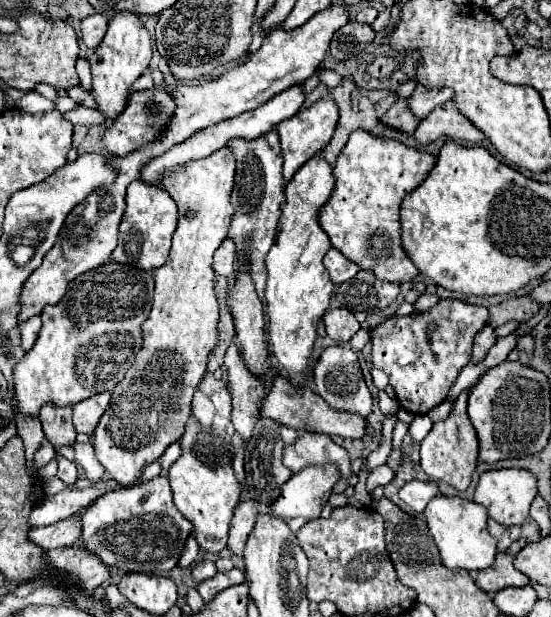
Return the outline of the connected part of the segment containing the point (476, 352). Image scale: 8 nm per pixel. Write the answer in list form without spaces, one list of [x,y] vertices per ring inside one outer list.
[[[485,325],[485,327],[475,335],[475,345],[473,345],[473,357],[471,357],[471,361],[481,361],[481,359],[487,355],[487,351],[491,349],[491,345],[493,345],[495,341],[497,341],[497,335],[495,335],[493,327]]]

